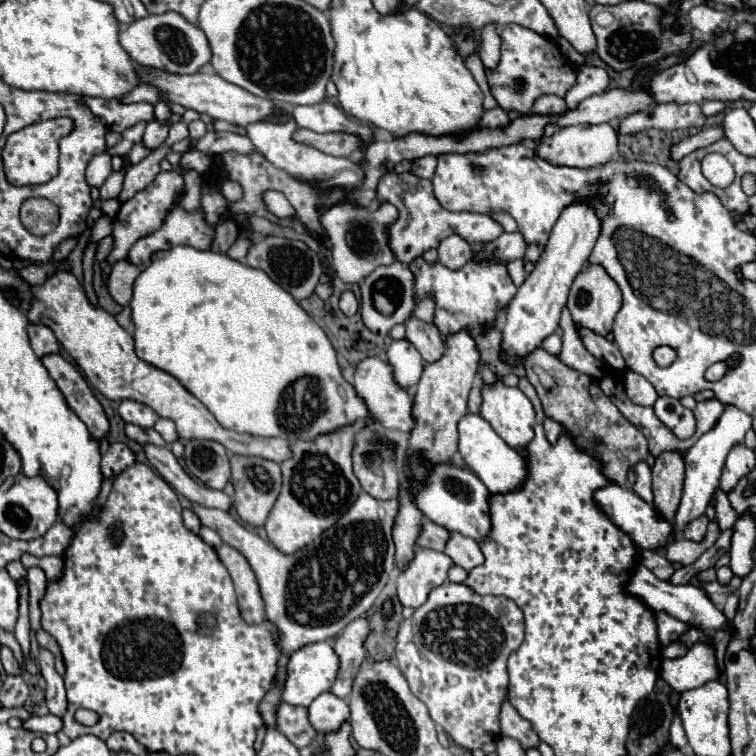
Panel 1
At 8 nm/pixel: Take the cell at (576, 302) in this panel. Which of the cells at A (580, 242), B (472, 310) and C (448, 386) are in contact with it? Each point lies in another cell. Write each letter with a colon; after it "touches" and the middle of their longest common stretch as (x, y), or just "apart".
A: touches (572, 283)
B: apart
C: apart

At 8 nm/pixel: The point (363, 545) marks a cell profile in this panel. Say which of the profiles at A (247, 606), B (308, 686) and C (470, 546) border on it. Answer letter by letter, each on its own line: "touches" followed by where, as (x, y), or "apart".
A: touches (254, 574)
B: touches (297, 650)
C: apart

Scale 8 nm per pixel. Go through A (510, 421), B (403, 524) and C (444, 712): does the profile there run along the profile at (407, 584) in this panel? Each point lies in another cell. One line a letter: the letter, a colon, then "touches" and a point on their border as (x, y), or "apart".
A: apart
B: touches (409, 560)
C: touches (429, 592)

